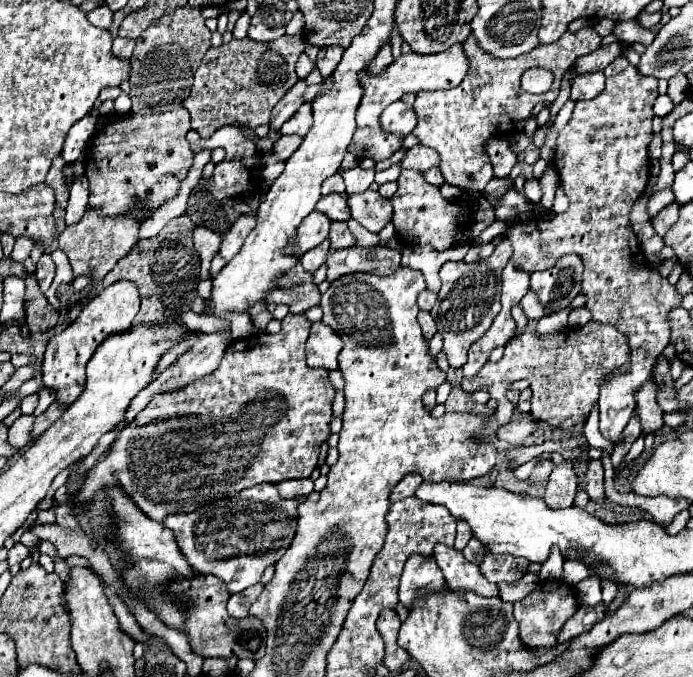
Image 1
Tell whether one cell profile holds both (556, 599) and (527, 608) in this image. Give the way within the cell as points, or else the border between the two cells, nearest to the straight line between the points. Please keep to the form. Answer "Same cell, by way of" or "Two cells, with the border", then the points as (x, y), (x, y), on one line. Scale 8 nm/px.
Same cell, by way of (542, 613)

